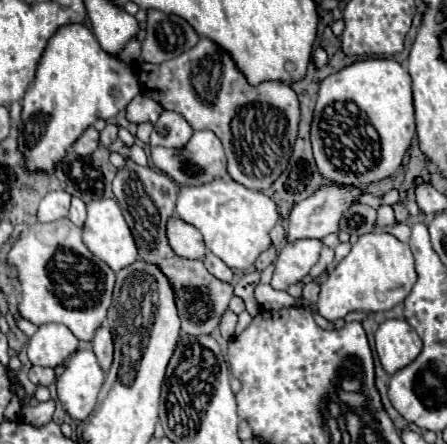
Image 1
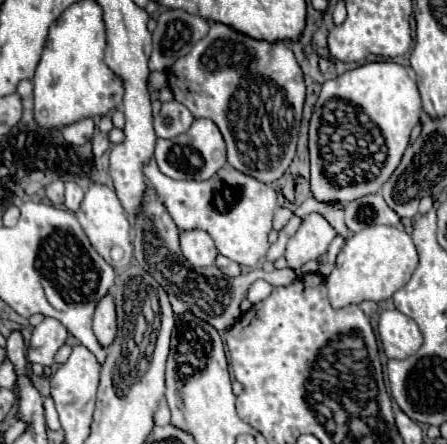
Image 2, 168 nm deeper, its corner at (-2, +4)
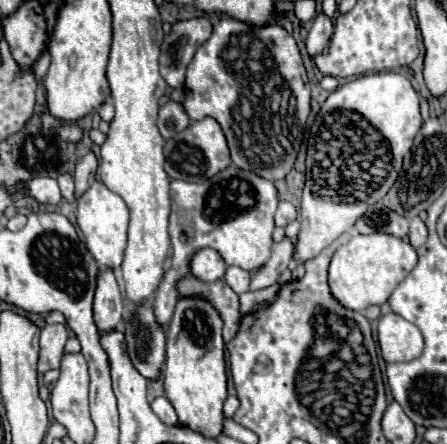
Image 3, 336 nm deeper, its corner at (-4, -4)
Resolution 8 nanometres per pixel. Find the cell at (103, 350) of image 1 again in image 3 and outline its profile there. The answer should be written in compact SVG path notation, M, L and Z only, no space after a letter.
M99 268L97 272L93 314L97 328L105 332L111 332L123 318L123 298L111 268Z

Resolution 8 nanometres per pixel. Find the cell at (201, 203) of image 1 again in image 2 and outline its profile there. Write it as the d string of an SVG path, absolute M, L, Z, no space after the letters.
M153 158L145 162L143 174L153 184L159 194L159 200L167 206L171 218L179 230L205 230L213 238L219 254L235 260L241 266L255 268L267 254L269 232L273 224L273 214L277 210L277 194L267 184L237 172L229 164L221 168L213 178L205 182L195 180L173 180L159 172Z

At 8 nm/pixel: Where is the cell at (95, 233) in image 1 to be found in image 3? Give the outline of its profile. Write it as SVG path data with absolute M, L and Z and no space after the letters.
M93 182L91 188L77 200L77 224L97 264L105 268L119 268L119 260L123 260L123 248L127 244L127 224L129 224L129 210L123 198L105 188L103 182Z

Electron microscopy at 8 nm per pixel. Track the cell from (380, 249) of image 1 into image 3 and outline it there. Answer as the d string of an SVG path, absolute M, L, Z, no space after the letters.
M357 234L345 246L341 246L329 266L329 286L333 296L351 310L365 310L371 304L383 304L401 280L415 268L417 254L407 240L399 240L391 234Z

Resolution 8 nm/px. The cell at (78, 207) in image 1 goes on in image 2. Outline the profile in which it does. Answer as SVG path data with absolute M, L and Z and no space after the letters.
M73 182L65 184L65 208L69 208L71 212L79 210L83 196L85 196L85 192L77 184L73 184Z

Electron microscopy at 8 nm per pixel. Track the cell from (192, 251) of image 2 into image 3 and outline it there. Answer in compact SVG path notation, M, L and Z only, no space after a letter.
M203 248L199 250L193 260L191 260L191 272L203 280L203 282L217 282L225 276L227 264L223 264L223 258L219 256L219 252L211 250L211 248Z

